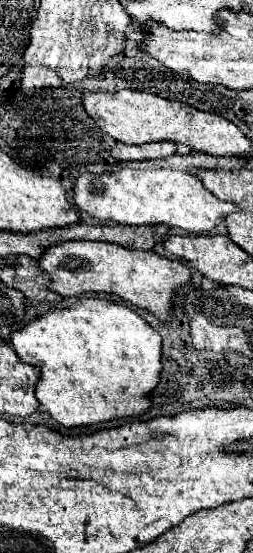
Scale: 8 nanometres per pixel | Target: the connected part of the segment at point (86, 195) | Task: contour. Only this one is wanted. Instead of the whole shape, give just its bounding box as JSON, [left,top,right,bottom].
[73,170,235,234]

